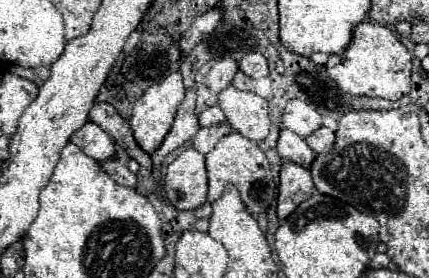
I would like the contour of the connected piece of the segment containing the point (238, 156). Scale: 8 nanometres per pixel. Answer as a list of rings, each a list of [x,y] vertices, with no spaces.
[[[231,132],[223,136],[217,146],[205,156],[207,158],[207,176],[209,176],[209,202],[217,200],[221,196],[221,190],[225,190],[227,184],[235,184],[241,192],[243,202],[247,208],[257,214],[267,208],[267,204],[275,198],[275,180],[269,170],[269,162],[263,154],[263,150],[257,146],[257,142],[241,136],[239,132]]]

